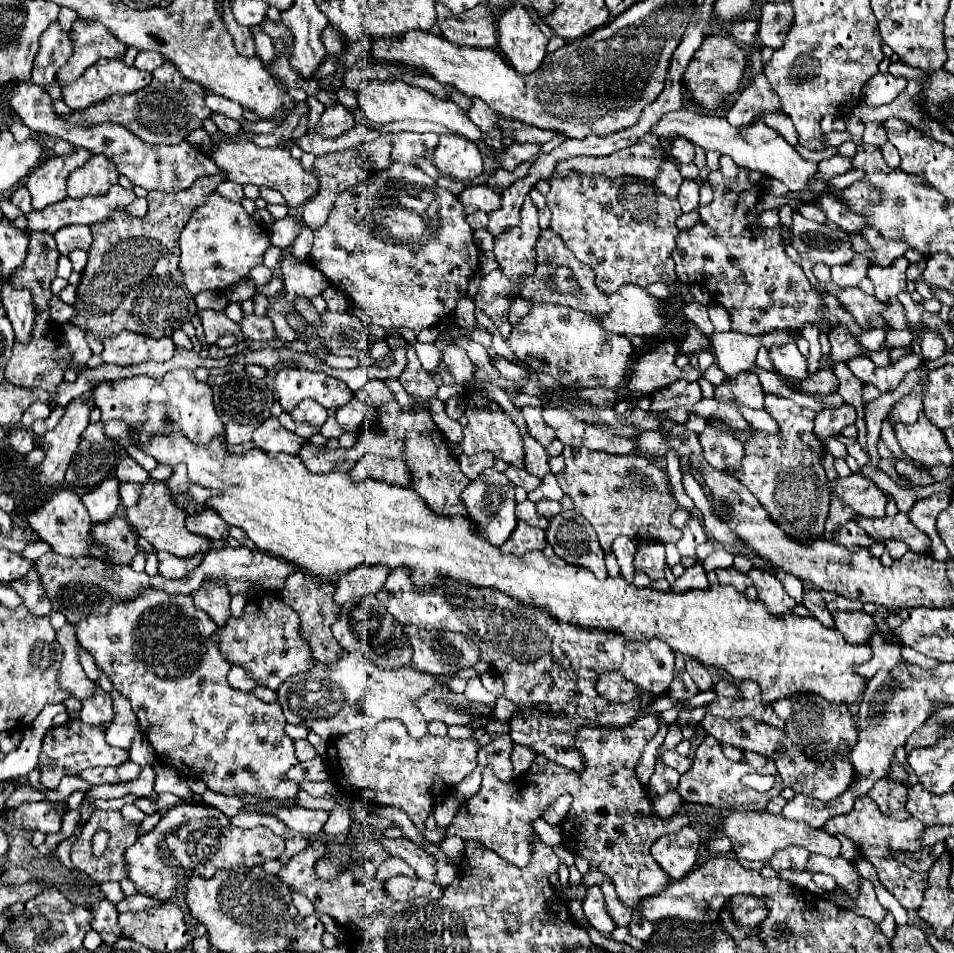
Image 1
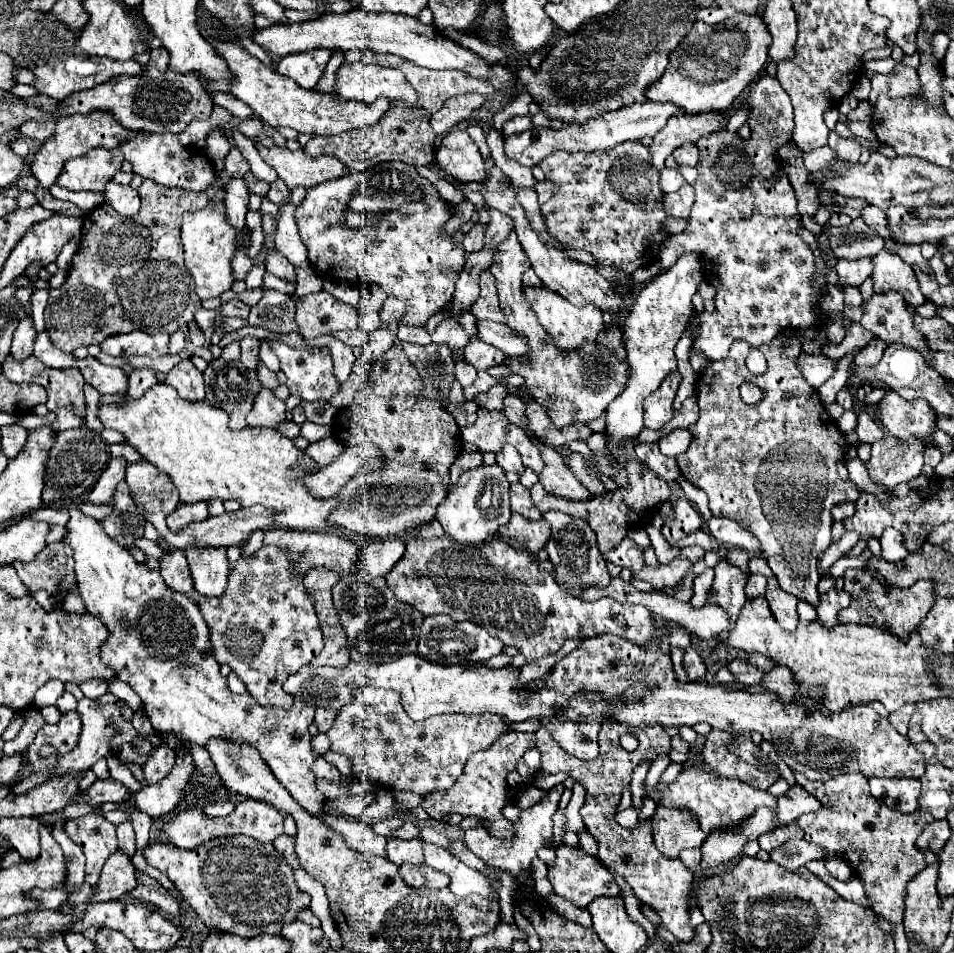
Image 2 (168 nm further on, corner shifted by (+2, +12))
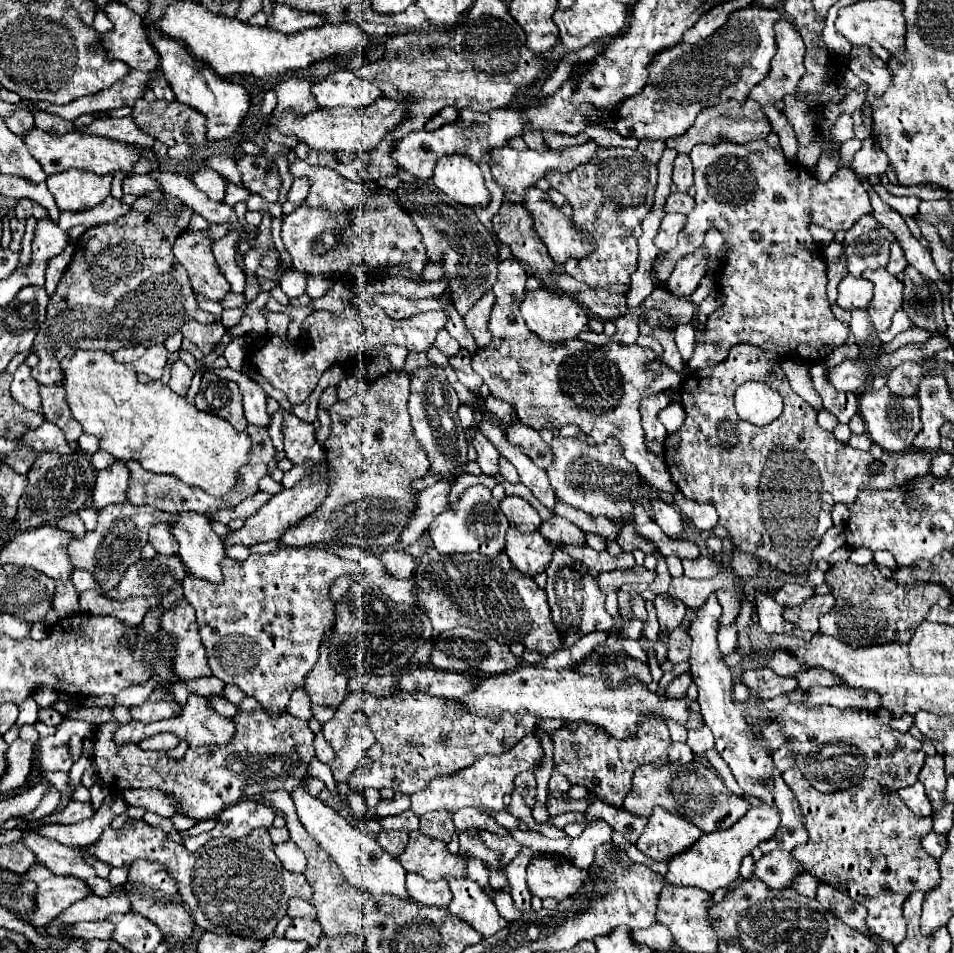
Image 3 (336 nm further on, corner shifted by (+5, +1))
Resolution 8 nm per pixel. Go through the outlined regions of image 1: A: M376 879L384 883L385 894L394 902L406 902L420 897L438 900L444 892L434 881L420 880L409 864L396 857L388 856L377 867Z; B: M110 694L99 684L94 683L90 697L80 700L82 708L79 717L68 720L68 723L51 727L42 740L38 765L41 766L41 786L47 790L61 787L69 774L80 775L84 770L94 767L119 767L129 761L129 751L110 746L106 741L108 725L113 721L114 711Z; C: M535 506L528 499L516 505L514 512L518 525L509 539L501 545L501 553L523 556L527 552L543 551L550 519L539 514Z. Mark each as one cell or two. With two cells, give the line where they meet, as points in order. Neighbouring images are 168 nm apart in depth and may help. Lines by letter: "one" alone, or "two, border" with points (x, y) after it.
A: two, border (415, 877), (395, 875), (384, 883)
B: two, border (78, 718), (90, 724), (104, 723), (107, 725)
C: two, border (518, 521), (525, 521), (545, 531)

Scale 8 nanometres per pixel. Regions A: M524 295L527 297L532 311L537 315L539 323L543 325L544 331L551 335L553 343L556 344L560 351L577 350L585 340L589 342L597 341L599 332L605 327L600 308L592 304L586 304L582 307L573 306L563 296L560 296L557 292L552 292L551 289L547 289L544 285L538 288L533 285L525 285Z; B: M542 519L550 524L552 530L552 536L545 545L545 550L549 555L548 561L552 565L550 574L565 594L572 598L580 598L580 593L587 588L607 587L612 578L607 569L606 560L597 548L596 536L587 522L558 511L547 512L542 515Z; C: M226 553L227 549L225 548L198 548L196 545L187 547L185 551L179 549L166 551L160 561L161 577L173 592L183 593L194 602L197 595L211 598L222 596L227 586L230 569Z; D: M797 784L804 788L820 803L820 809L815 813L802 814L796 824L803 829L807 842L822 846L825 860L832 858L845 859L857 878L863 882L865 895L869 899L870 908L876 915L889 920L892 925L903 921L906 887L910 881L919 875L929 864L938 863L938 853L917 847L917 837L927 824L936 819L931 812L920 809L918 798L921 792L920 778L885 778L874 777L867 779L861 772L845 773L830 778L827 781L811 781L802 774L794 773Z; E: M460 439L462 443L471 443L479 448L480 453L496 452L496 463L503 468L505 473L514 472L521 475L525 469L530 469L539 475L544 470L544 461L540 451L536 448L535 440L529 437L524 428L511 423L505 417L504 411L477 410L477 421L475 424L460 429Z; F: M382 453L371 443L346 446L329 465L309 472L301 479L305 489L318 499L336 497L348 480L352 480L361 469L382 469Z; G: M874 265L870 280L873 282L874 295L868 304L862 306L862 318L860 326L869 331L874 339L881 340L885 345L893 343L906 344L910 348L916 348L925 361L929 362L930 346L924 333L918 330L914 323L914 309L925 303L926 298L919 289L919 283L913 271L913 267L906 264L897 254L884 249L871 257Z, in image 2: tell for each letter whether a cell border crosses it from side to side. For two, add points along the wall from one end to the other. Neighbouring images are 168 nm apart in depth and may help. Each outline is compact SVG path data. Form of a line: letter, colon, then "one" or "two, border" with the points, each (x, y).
A: one
B: one
C: two, border (184, 551), (191, 582), (198, 594)
D: two, border (868, 779), (867, 786), (870, 793), (888, 807), (902, 812), (919, 809)
E: two, border (497, 452), (505, 443), (512, 445), (519, 454), (521, 463), (526, 468)
F: one
G: two, border (874, 293), (897, 291), (912, 310)

